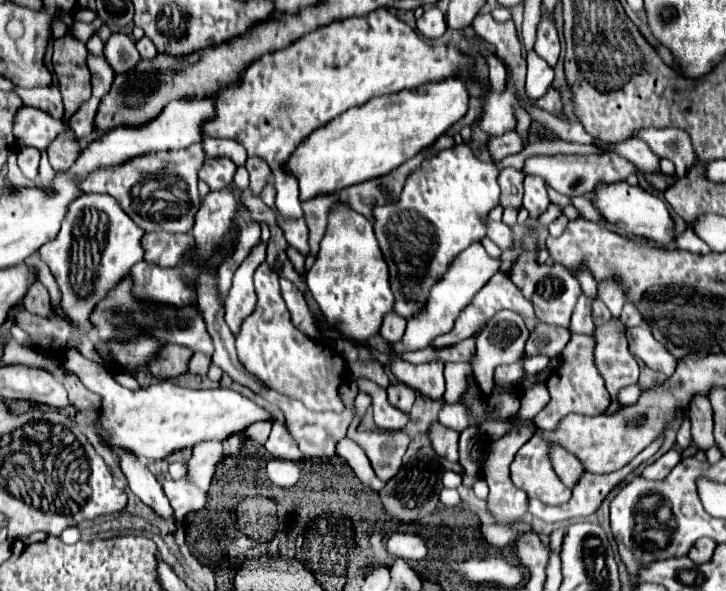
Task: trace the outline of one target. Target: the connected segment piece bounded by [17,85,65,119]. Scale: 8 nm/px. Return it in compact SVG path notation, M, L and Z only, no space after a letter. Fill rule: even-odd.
M57 85L51 87L39 87L39 89L21 89L17 95L23 99L25 105L37 107L41 111L47 111L53 119L63 119L63 103L61 103L61 93Z

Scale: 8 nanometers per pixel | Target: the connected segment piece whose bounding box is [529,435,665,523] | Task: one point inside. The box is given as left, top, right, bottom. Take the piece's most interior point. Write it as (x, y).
(590, 490)

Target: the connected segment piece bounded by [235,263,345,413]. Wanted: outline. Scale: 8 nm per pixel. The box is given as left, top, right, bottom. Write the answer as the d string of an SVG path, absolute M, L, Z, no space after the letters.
M267 263L255 271L255 293L257 305L253 313L243 319L235 335L235 347L243 367L261 383L267 383L267 387L299 399L311 411L343 411L345 407L337 391L345 373L343 357L333 347L309 339L291 323L279 293L279 275Z

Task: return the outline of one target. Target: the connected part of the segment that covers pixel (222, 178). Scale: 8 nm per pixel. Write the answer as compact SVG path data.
M205 159L199 171L199 179L203 179L211 191L219 191L233 183L235 171L237 167L231 163L231 159Z

